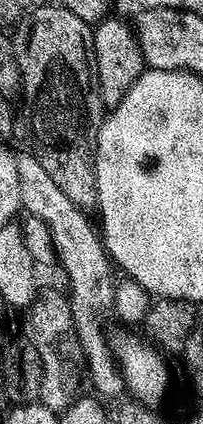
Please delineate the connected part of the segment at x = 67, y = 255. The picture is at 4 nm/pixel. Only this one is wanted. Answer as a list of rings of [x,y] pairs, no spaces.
[[[46,169],[40,171],[40,175],[44,175],[44,187],[18,186],[20,206],[28,215],[38,217],[38,221],[46,221],[46,229],[50,229],[50,241],[54,241],[56,262],[66,269],[69,278],[67,294],[72,304],[74,325],[84,353],[87,378],[91,386],[92,383],[96,386],[95,394],[100,397],[120,394],[123,396],[126,391],[123,377],[113,356],[113,346],[109,338],[104,337],[99,319],[103,311],[109,312],[113,308],[117,282],[114,276],[112,277],[114,267],[108,258],[108,252],[104,249],[101,232],[84,220],[87,218],[80,208],[72,204],[70,197],[66,197],[62,189],[58,189],[58,184],[47,175]]]

